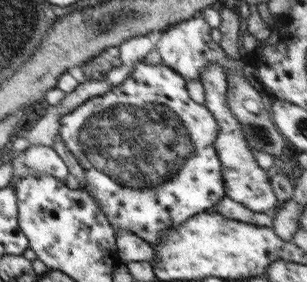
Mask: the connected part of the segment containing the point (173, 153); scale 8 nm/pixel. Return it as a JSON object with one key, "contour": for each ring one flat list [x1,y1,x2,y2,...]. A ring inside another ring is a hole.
{"contour":[[144,59,134,64,134,70,126,77,124,82,119,85,112,86,104,95,92,97,88,101,84,101,82,105,78,105,72,113,66,113,59,121,59,135,66,143,66,148,79,161,79,165,83,168,85,179,87,182,86,191,95,200,98,208,105,214,110,225,122,231,130,231,134,235,138,235,140,239,144,239,151,246,160,243,162,233,170,231,176,225,182,225,184,221,195,217,197,214,213,210,217,204,225,197,224,185,221,177,221,162,214,148,216,140,218,123,214,119,214,115,208,111,206,105,200,105,196,101,192,101,187,90,186,80,180,77,174,69,166,67,164,64,154,65,144,62]]}

